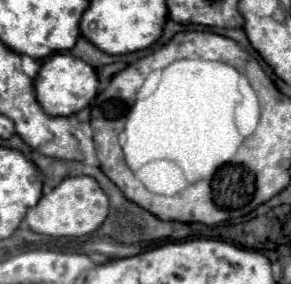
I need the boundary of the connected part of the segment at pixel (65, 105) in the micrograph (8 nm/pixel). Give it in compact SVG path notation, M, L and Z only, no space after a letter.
M53 55L43 65L35 77L35 95L43 111L51 117L69 117L85 109L97 93L97 73L95 69L79 57L73 55Z

